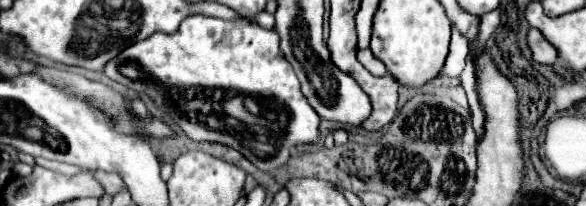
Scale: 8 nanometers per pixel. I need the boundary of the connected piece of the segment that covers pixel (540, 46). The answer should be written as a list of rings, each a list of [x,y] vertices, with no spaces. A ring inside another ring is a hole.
[[[530,27],[528,29],[528,33],[526,33],[526,41],[528,41],[528,47],[530,47],[530,51],[532,51],[532,59],[536,61],[536,63],[540,63],[540,65],[550,65],[550,63],[554,63],[556,61],[556,49],[544,39],[544,35],[538,31],[538,29],[534,29],[534,27]]]

